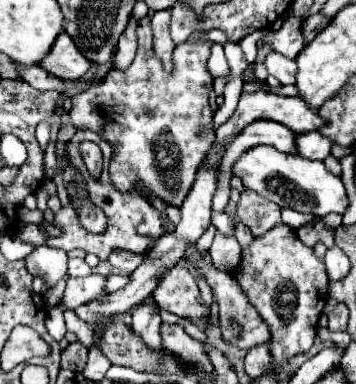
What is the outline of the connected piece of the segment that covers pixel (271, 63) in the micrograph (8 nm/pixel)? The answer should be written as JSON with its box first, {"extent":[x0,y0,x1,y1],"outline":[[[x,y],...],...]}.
{"extent":[265,53,297,85],"outline":[[[269,53],[265,67],[269,75],[277,77],[283,85],[295,85],[295,75],[297,75],[297,63],[293,59],[281,57],[281,53]]]}

